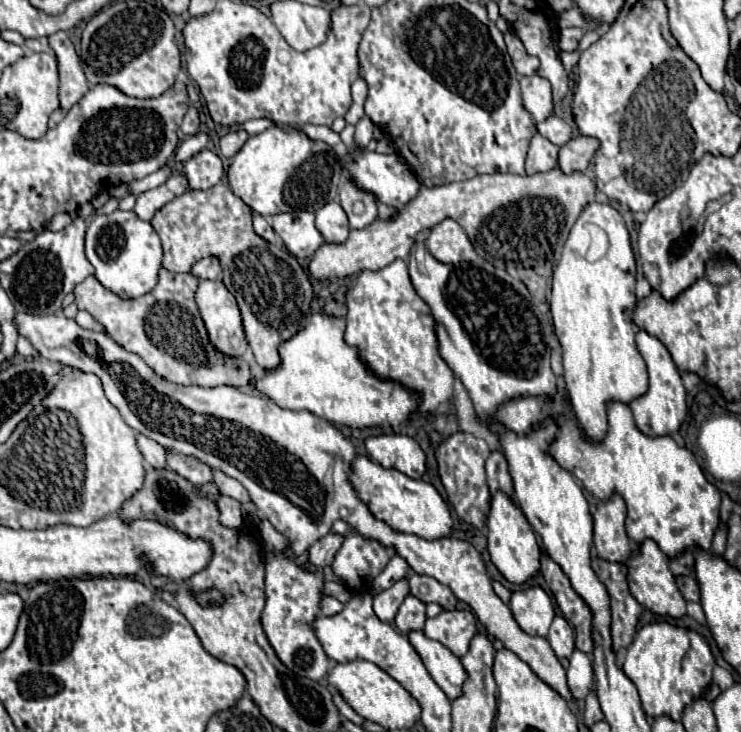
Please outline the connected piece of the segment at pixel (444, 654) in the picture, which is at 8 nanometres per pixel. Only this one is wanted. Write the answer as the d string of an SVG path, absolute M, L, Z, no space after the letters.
M410 632L408 640L416 648L416 652L422 656L430 676L444 690L444 694L450 700L460 698L462 686L468 680L468 672L464 670L462 662L446 646L426 638L422 632Z

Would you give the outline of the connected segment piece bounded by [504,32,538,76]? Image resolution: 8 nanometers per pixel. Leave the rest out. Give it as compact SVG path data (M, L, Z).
M506 32L506 34L504 34L504 40L506 40L508 54L510 54L510 58L512 58L512 64L514 64L516 72L518 72L518 74L524 74L524 76L536 74L538 62L526 54L526 50L524 50L522 42L516 38L516 34L514 34L514 32Z

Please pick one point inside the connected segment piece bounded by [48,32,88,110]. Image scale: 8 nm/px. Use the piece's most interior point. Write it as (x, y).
(73, 85)

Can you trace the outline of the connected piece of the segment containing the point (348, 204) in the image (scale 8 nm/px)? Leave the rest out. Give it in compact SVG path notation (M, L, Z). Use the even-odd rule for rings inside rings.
M344 180L344 184L340 186L340 204L344 208L344 212L348 214L350 220L350 228L364 228L368 224L372 224L378 216L376 212L376 202L370 194L358 190L350 180Z

